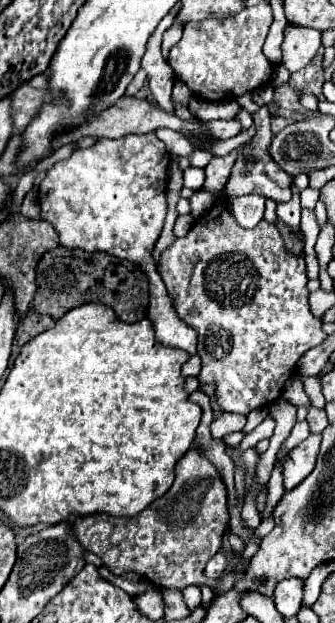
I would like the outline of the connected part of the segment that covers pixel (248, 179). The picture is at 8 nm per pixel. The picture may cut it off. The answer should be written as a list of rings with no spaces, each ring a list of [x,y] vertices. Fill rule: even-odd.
[[[260,108],[256,114],[256,134],[254,138],[238,150],[238,158],[232,166],[232,172],[230,172],[230,178],[228,178],[228,188],[224,188],[228,192],[228,196],[244,196],[244,194],[260,194],[260,196],[266,196],[266,198],[272,198],[274,202],[286,202],[292,198],[292,180],[290,174],[286,174],[270,156],[270,142],[274,138],[274,134],[270,132],[270,112],[268,108]]]

